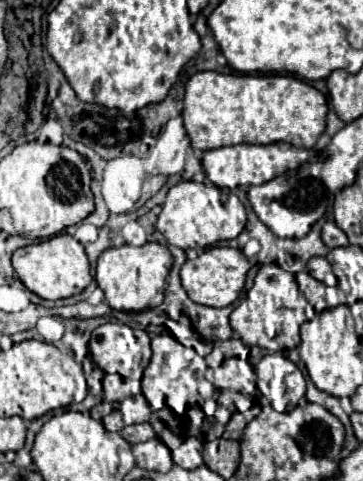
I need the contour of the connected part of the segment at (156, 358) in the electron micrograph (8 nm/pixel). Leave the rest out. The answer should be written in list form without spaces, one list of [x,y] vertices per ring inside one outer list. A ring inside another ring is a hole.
[[[156,335],[152,339],[152,353],[154,355],[150,359],[150,365],[144,369],[142,377],[142,393],[148,399],[152,411],[162,409],[166,405],[176,415],[184,415],[190,407],[202,403],[200,395],[204,395],[204,400],[213,396],[215,388],[205,377],[205,359],[192,347],[184,347],[172,335]]]

